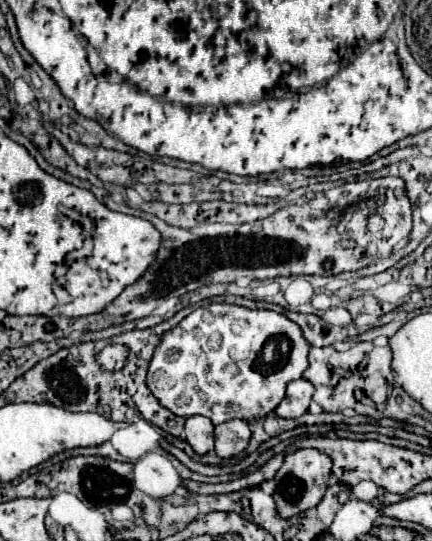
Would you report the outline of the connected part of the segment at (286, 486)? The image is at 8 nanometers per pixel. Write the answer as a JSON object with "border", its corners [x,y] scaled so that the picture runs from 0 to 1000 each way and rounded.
{"border":[[[694,828],[694,832],[667,839],[653,865],[634,880],[634,891],[639,891],[634,924],[639,924],[648,954],[671,957],[713,939],[727,939],[745,924],[745,917],[759,902],[755,891],[759,891],[764,876],[769,876],[769,850],[755,835],[741,835],[731,828]]]}

